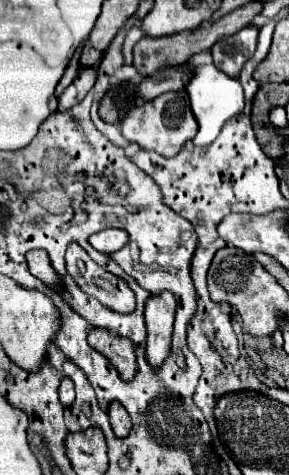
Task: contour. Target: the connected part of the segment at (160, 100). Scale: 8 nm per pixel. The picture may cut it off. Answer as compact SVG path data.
M186 90L176 94L162 94L150 102L144 102L138 108L132 108L122 118L122 136L128 142L140 144L144 150L154 150L162 156L176 156L178 150L182 150L182 144L192 140L198 132L198 122L190 108L190 98Z

